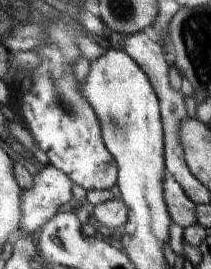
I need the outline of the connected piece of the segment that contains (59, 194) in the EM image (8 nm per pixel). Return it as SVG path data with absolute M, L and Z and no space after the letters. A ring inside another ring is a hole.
M49 164L40 171L34 171L32 188L22 191L21 232L36 237L59 208L71 206L75 202L70 178Z

